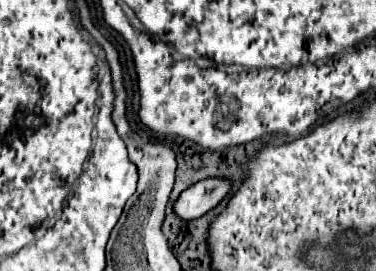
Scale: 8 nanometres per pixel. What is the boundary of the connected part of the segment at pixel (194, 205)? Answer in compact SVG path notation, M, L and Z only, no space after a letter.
M207 178L187 188L175 202L175 214L181 220L193 220L213 210L231 192L231 180Z

